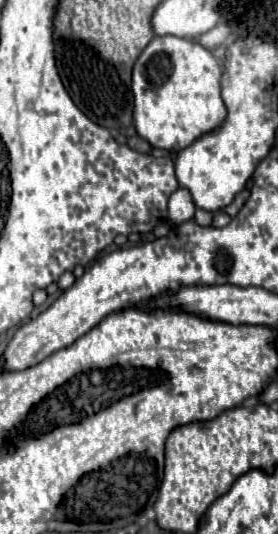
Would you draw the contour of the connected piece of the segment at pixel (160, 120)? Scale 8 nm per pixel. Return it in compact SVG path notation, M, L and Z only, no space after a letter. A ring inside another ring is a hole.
M155 36L133 68L133 120L137 134L153 148L171 152L187 148L201 134L221 126L227 116L219 82L221 66L207 48L187 38Z

